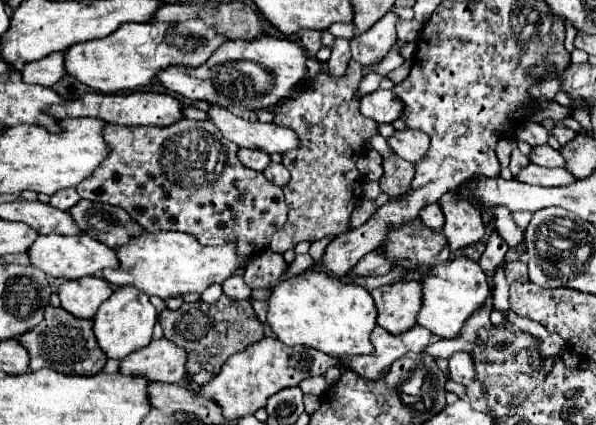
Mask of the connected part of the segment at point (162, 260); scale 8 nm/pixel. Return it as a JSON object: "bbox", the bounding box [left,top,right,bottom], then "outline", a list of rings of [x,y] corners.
{"bbox":[103,232,249,300],"outline":[[[147,232],[145,236],[117,248],[121,260],[119,270],[109,270],[103,274],[113,286],[135,286],[147,296],[159,296],[163,300],[173,296],[185,296],[189,292],[205,292],[211,284],[223,284],[227,278],[235,276],[239,268],[245,268],[249,256],[237,254],[237,242],[225,242],[221,246],[203,246],[199,240],[185,232]]]}

